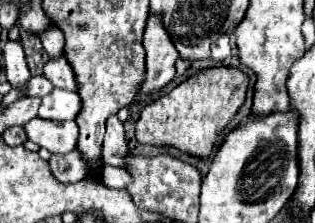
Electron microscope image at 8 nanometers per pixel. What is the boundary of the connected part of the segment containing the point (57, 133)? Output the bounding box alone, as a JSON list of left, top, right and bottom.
[25,118,77,154]

